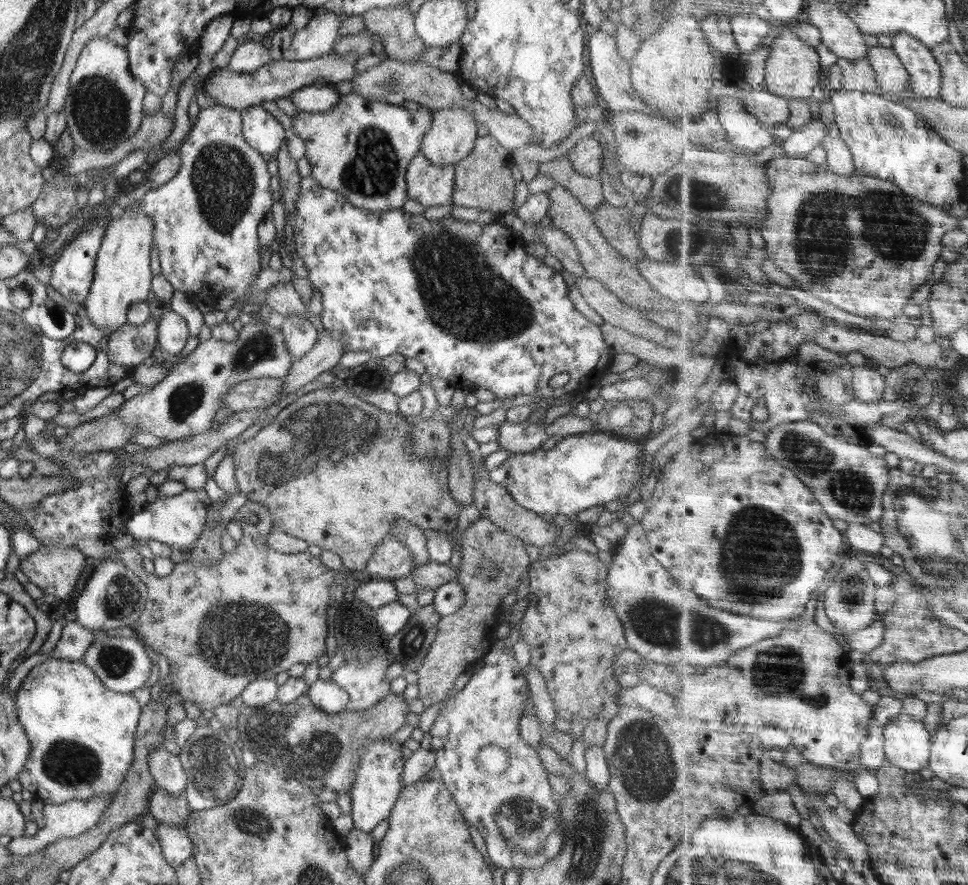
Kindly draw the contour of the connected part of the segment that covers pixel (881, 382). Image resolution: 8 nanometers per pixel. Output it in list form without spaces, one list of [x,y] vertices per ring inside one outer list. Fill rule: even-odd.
[[[855,366],[852,370],[854,393],[858,402],[880,402],[886,394],[886,377],[878,374],[876,369]]]

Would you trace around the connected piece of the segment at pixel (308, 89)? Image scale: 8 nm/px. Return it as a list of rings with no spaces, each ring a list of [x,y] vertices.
[[[312,84],[295,90],[290,97],[299,111],[322,113],[334,110],[342,96],[333,85],[317,88]]]

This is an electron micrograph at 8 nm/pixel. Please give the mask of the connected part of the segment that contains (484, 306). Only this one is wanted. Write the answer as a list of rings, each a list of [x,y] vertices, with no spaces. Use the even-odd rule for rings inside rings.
[[[314,177],[301,178],[301,185],[296,198],[296,218],[292,221],[294,228],[295,250],[298,257],[304,261],[312,287],[322,294],[324,309],[319,319],[325,330],[338,331],[343,334],[343,349],[367,350],[370,357],[386,358],[394,354],[405,358],[415,358],[426,367],[426,373],[431,378],[442,378],[450,382],[454,389],[475,391],[479,386],[487,388],[495,398],[504,400],[530,394],[540,398],[560,398],[570,392],[593,392],[599,387],[600,381],[608,374],[609,367],[616,352],[602,338],[600,326],[588,320],[574,308],[568,297],[568,285],[562,274],[543,264],[538,258],[526,252],[526,243],[518,233],[502,226],[498,221],[490,224],[455,220],[447,216],[439,220],[424,220],[422,215],[410,215],[402,209],[387,211],[364,211],[350,204],[339,192],[324,188]],[[556,374],[568,374],[571,380],[564,386],[555,389],[549,385],[549,380]]]

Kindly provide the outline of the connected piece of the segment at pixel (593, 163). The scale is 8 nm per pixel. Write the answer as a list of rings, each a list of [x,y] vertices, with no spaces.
[[[588,136],[569,147],[566,157],[578,174],[600,178],[600,172],[604,170],[604,151],[603,141],[596,141],[592,136]]]

